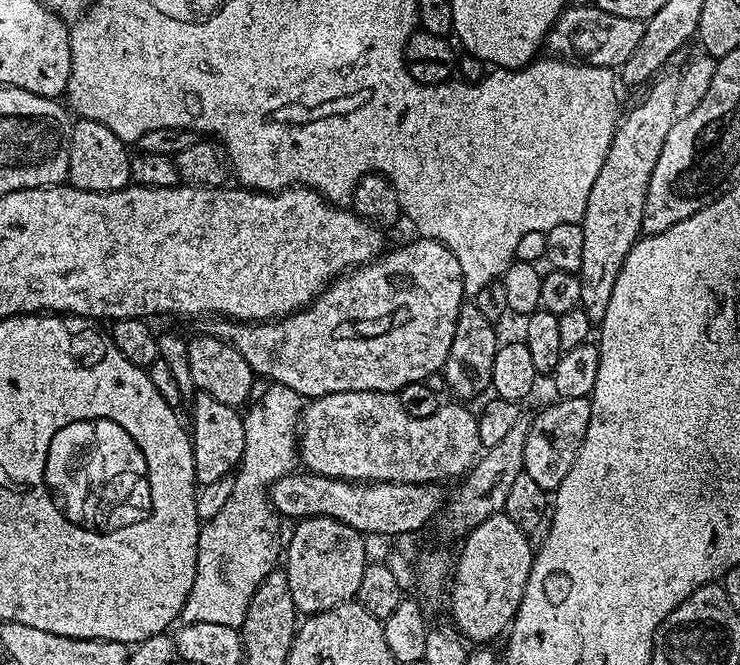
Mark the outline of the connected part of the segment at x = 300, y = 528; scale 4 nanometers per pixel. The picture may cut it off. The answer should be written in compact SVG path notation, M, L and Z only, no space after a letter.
M310 516L307 520L299 521L293 528L296 529L293 530L292 537L289 540L287 537L286 540L286 556L288 552L286 571L290 582L290 598L294 598L297 613L325 612L339 604L355 601L358 586L362 586L364 566L370 560L370 556L364 553L365 537L350 526L325 516Z

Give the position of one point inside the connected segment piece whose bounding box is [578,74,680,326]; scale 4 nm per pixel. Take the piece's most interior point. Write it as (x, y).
(611, 226)

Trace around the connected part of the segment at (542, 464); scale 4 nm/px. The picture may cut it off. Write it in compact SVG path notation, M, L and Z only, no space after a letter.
M589 397L560 398L557 404L548 404L536 417L531 417L526 434L524 472L538 482L545 492L552 494L562 486L570 466L574 466L578 450L586 438L586 426L590 426L592 402Z

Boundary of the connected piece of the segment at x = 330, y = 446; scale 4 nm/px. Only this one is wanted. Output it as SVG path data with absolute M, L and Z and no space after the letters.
M331 392L329 396L318 396L309 399L303 405L303 415L298 427L298 460L308 472L313 472L319 476L329 476L335 480L355 480L357 482L391 482L393 484L435 484L445 482L444 480L455 481L463 477L468 469L476 463L482 445L478 436L477 413L471 412L471 407L460 402L441 403L434 414L428 418L414 418L406 412L400 405L399 395L391 392Z

